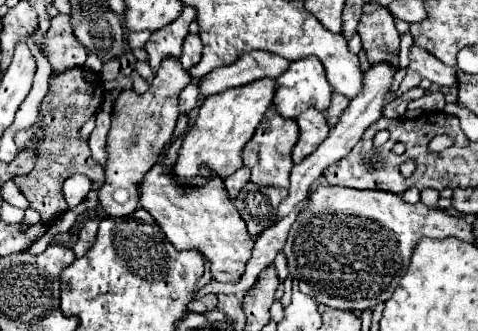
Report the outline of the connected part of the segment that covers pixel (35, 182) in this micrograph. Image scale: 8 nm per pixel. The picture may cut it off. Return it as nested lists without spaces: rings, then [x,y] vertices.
[[[82,66],[68,68],[60,74],[50,76],[50,88],[40,104],[40,118],[38,126],[42,126],[44,136],[36,146],[36,164],[30,174],[22,178],[22,192],[28,198],[30,206],[42,214],[42,224],[52,226],[56,220],[68,210],[68,204],[62,196],[62,184],[72,174],[84,174],[90,182],[104,182],[102,166],[94,162],[88,142],[80,138],[80,128],[84,122],[98,112],[100,104],[104,102],[102,78],[98,72],[92,72]]]

